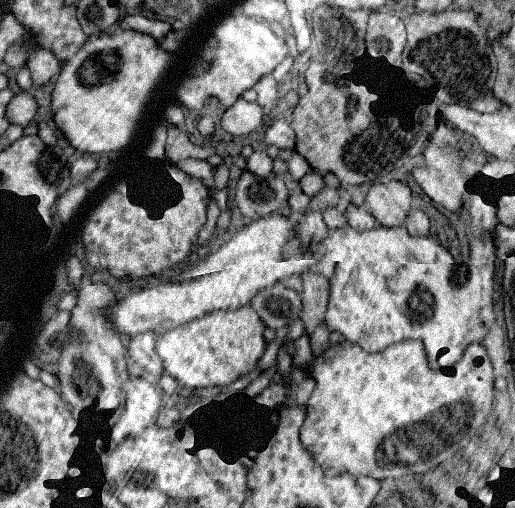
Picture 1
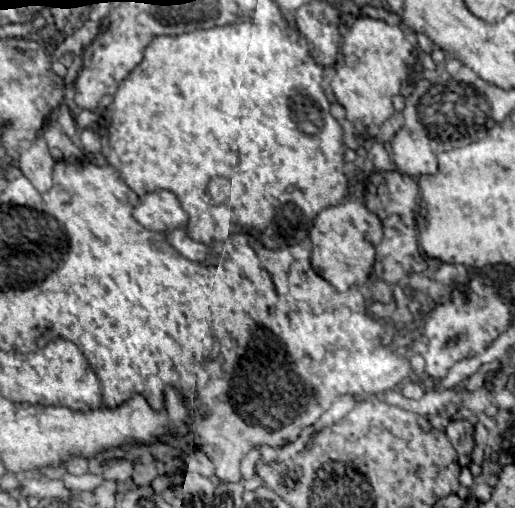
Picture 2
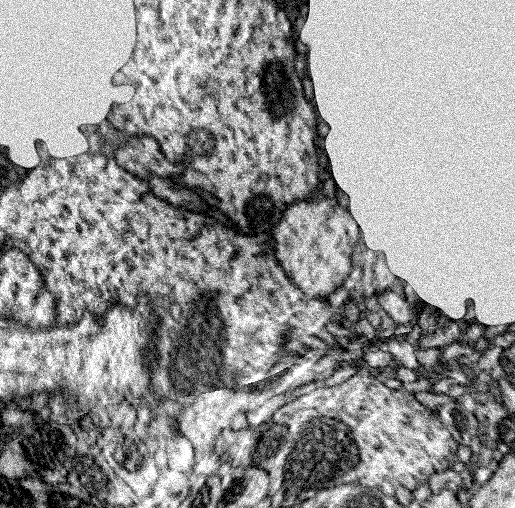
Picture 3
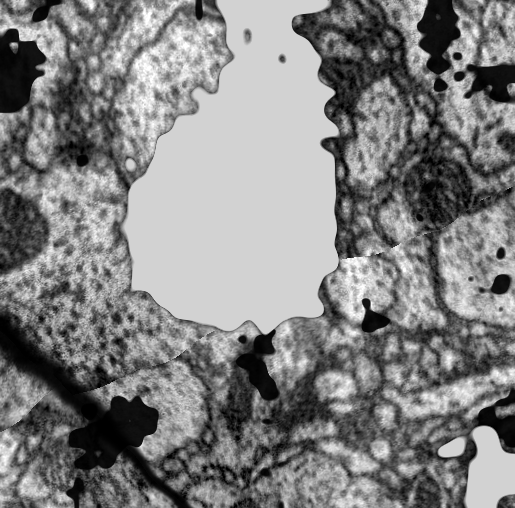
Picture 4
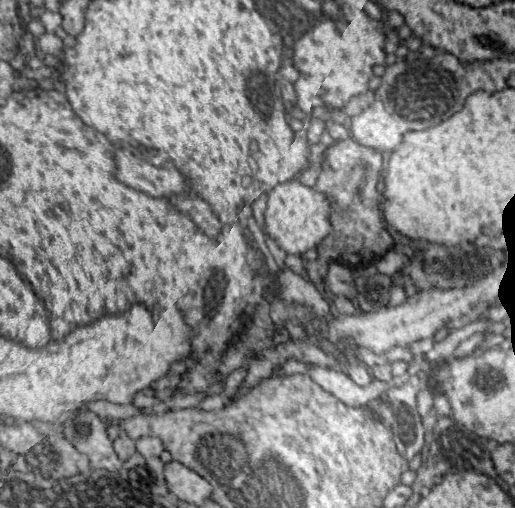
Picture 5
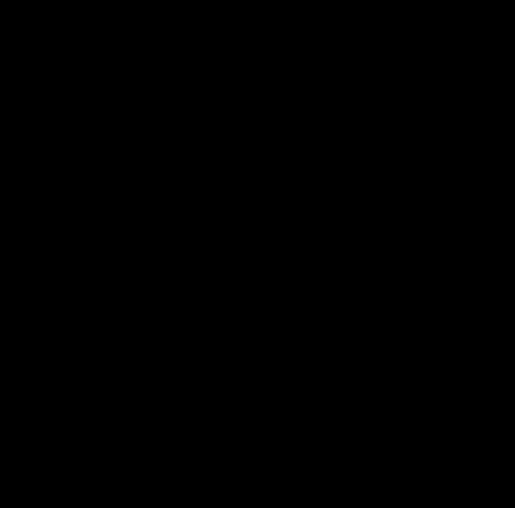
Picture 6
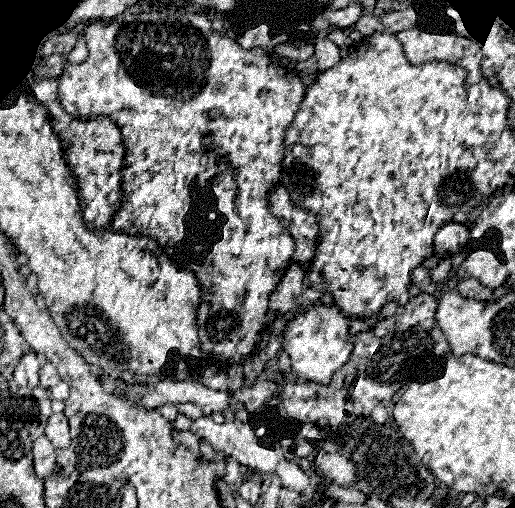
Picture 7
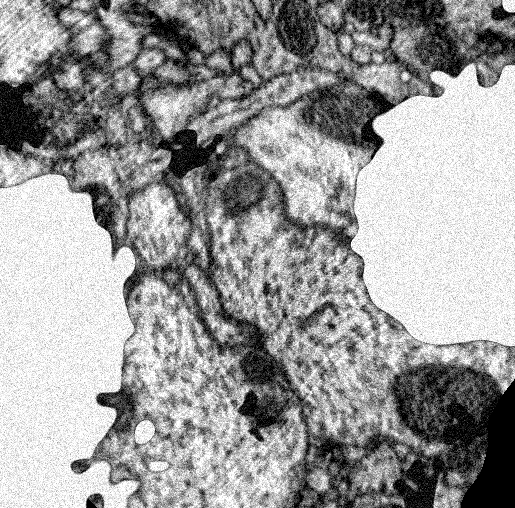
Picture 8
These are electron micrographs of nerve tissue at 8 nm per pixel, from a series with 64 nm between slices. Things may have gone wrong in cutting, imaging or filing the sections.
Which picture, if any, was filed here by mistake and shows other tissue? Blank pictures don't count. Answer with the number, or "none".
1

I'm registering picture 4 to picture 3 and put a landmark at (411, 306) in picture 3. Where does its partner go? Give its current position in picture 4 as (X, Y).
(460, 352)

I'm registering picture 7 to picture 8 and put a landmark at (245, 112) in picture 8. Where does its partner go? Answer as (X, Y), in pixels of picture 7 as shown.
(194, 394)

